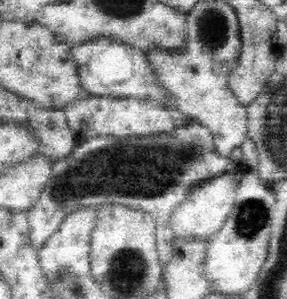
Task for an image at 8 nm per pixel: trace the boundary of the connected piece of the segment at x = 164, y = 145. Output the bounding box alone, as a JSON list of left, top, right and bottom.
[26,119,229,257]

